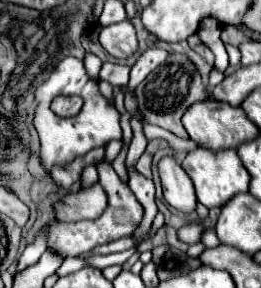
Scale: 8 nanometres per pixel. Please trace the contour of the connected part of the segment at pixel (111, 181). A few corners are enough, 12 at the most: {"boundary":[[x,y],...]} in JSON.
{"boundary":[[99,162],[107,208],[97,220],[43,226],[63,258],[131,236],[143,206],[109,162]]}

